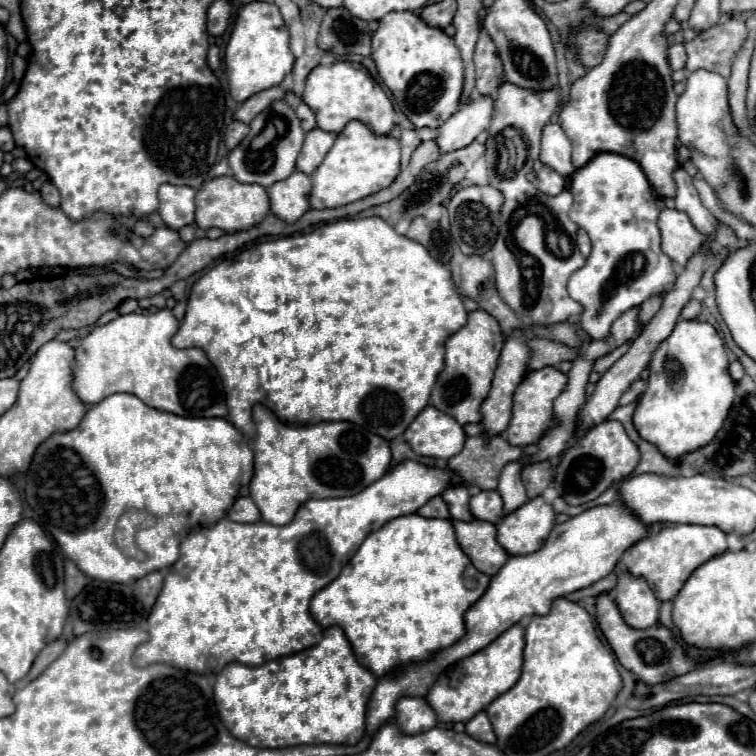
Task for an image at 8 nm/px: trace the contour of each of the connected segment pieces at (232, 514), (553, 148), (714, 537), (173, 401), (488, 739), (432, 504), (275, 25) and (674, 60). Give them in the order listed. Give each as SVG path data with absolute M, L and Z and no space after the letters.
M238 497L234 507L228 511L228 517L236 519L236 523L256 523L260 521L260 511L250 497Z
M548 123L542 133L542 151L540 151L540 161L548 167L552 167L556 173L562 177L572 177L574 175L574 165L572 165L572 149L570 141L564 135L562 127L556 123Z
M654 523L650 525L650 535L646 539L624 551L622 565L626 565L626 571L632 577L644 577L652 587L656 599L672 601L676 597L676 591L680 591L684 585L684 579L688 579L688 575L700 567L700 563L706 563L712 559L712 555L722 555L726 549L726 533L718 527Z
M160 309L156 313L128 313L106 325L94 327L86 337L80 339L74 355L72 387L78 399L86 405L92 405L114 393L130 393L158 411L168 411L184 417L226 417L228 409L224 401L224 389L214 365L208 361L202 349L180 351L172 347L170 337L176 333L176 329L178 321L170 309Z
M484 711L478 713L474 719L470 719L470 721L466 723L466 733L468 733L470 737L474 737L476 741L490 743L490 745L496 743L496 735L494 735L492 725L490 725L490 721L488 721L488 717L486 717Z
M432 497L424 507L418 509L418 515L424 515L424 517L438 517L438 519L448 519L448 507L446 503L440 499L440 497Z
M252 1L238 9L230 41L224 53L224 65L228 75L230 95L242 103L258 91L276 87L282 83L284 75L294 65L294 55L290 51L288 27L280 15L280 9L272 1Z
M670 45L668 47L668 65L676 71L676 69L684 69L684 63L686 63L684 45Z

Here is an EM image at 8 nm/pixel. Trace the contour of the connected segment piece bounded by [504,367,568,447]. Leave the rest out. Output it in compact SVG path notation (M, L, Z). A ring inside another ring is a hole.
M554 367L528 371L524 375L522 383L514 391L512 419L510 419L510 425L508 425L508 429L504 433L508 443L518 445L518 447L538 443L538 439L544 435L544 431L548 431L552 427L552 405L554 405L554 399L566 387L566 381L568 381L568 377L564 373L560 373L558 369L554 369Z

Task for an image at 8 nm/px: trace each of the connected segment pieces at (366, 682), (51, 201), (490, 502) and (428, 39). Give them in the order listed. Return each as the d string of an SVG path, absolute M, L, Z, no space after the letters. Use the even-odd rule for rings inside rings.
M328 627L318 645L258 667L226 665L214 683L218 715L228 731L252 747L356 745L366 733L368 699L378 679L356 663L340 627Z
M44 183L42 189L40 189L40 193L42 193L44 203L48 203L52 207L58 207L60 205L60 193L58 193L58 189L52 183Z
M480 491L470 499L470 513L474 519L498 523L504 515L504 503L498 491Z
M414 11L388 13L380 19L380 25L372 35L372 59L400 111L410 117L416 129L436 129L460 109L460 95L464 89L460 51L452 37L438 27L428 27ZM434 105L436 111L430 111Z

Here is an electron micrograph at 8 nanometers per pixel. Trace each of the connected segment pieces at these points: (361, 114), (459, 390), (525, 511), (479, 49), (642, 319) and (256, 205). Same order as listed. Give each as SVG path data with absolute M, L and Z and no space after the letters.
M336 61L332 67L318 65L306 79L302 101L314 111L318 127L328 133L340 133L346 123L354 119L368 125L374 135L388 135L394 129L392 101L360 63Z
M472 311L468 315L468 323L446 341L446 365L436 379L436 389L432 389L430 405L438 411L444 411L446 415L452 415L460 425L478 423L482 419L478 409L490 391L502 347L504 335L498 321L488 311Z
M542 497L530 499L500 521L496 539L508 555L530 555L544 545L554 527L554 517L554 509Z
M482 29L480 39L476 43L476 53L474 53L474 65L476 65L476 93L478 95L494 95L496 89L502 83L502 63L498 59L496 45L492 43L490 35Z
M654 297L654 299L648 299L640 305L640 311L638 311L638 325L648 325L650 319L658 313L662 305L662 297Z
M214 177L196 191L196 225L200 229L218 227L226 233L244 231L260 223L268 211L270 211L270 203L268 203L266 189L260 185L238 183L234 177Z

